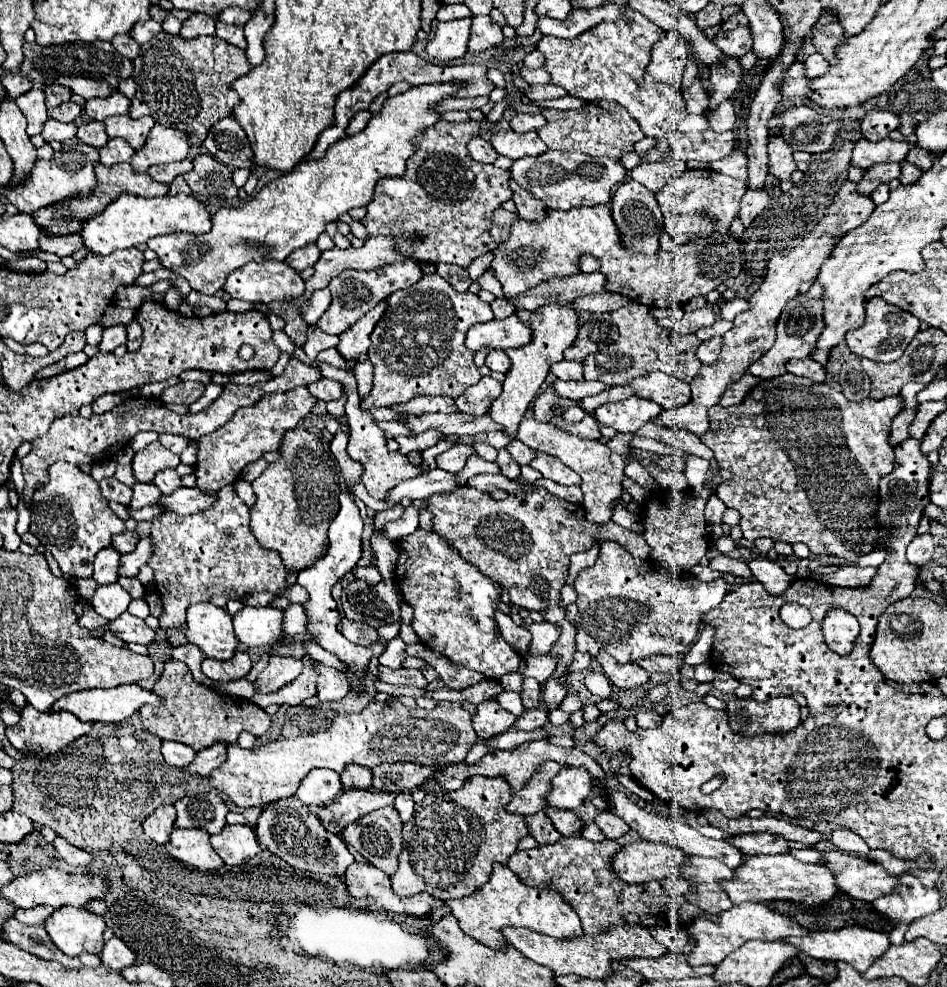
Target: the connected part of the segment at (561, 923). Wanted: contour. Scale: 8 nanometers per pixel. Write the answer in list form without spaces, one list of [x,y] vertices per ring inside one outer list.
[[[496,862],[494,870],[490,874],[490,880],[480,886],[472,896],[448,900],[448,908],[452,908],[452,914],[456,916],[460,928],[470,938],[490,946],[490,948],[504,948],[506,940],[500,934],[500,928],[504,926],[524,926],[540,934],[548,934],[554,938],[574,938],[582,934],[582,926],[578,920],[578,914],[574,908],[558,894],[558,888],[532,888],[526,886],[520,876],[514,876],[514,872],[506,866]]]

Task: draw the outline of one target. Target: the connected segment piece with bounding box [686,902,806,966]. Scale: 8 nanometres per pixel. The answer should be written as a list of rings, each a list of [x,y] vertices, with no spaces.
[[[744,902],[738,906],[732,906],[730,910],[724,910],[720,914],[720,920],[710,920],[706,916],[696,916],[686,932],[692,936],[694,944],[692,950],[686,954],[686,960],[690,966],[702,966],[702,964],[720,964],[730,952],[740,948],[748,940],[764,940],[764,942],[776,942],[786,936],[804,936],[806,930],[792,922],[788,916],[768,910],[764,904],[756,902]]]

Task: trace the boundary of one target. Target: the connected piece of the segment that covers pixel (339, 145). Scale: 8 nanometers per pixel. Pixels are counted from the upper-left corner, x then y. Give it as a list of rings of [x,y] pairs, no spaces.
[[[422,84],[412,86],[410,90],[386,98],[382,110],[370,118],[366,128],[354,136],[346,136],[330,144],[326,154],[316,160],[302,160],[294,166],[292,172],[272,180],[266,188],[262,188],[250,202],[242,204],[240,208],[222,208],[212,216],[212,230],[206,234],[190,234],[190,232],[174,232],[166,236],[154,236],[148,242],[148,248],[158,254],[158,260],[164,268],[184,276],[192,290],[202,294],[214,294],[222,290],[226,276],[248,264],[248,262],[266,262],[266,260],[286,260],[294,250],[316,242],[316,238],[326,230],[326,224],[338,222],[340,214],[352,208],[366,208],[374,196],[374,186],[382,178],[402,176],[406,172],[406,160],[418,150],[418,142],[424,138],[424,132],[432,128],[442,114],[436,112],[436,106],[442,100],[456,96],[462,84]]]

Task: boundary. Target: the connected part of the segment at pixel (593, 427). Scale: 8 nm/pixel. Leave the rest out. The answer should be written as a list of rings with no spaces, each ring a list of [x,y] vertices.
[[[558,416],[558,420],[554,420],[554,424],[558,424],[560,428],[564,428],[566,432],[578,436],[578,438],[584,438],[584,440],[598,440],[602,434],[598,430],[598,422],[594,416],[584,416],[582,422],[576,422],[576,424],[566,424],[562,420],[562,416]]]

